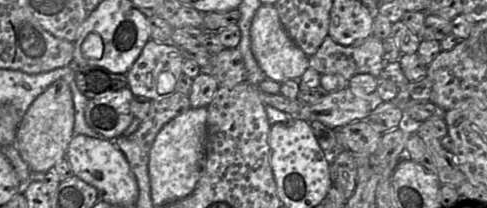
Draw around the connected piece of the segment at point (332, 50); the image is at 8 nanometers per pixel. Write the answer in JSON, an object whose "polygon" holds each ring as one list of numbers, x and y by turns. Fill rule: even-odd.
{"polygon":[[327,35,308,61,309,67,319,74,339,75,347,81,364,73,379,78,388,64,384,57,384,43,374,35,353,46,340,45]]}

